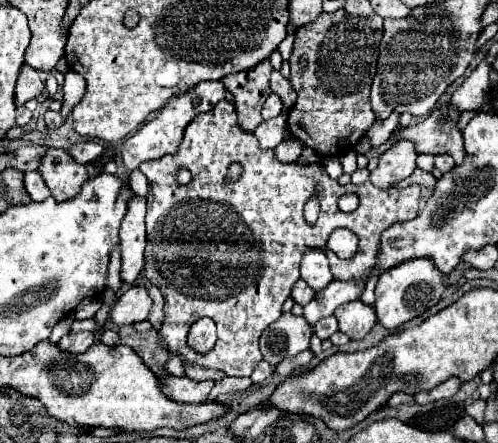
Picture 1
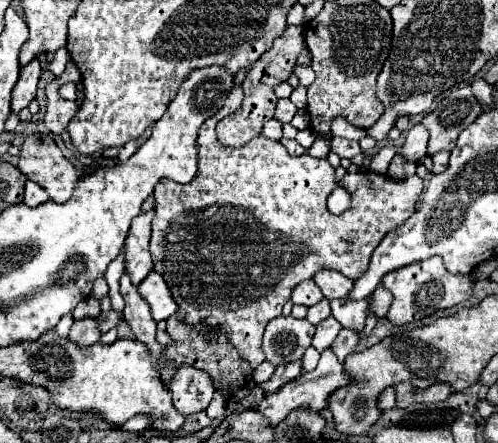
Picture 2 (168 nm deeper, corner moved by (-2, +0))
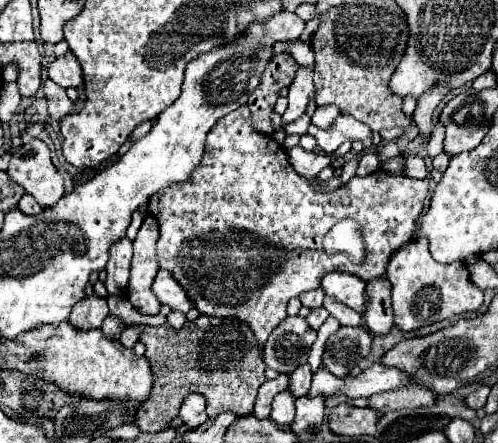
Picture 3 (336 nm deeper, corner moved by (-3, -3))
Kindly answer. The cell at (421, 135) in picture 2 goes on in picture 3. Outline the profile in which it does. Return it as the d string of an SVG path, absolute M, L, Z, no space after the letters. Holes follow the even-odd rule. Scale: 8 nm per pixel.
M436 86L436 88L432 88L432 90L428 90L428 92L422 94L422 98L420 98L420 102L418 102L416 110L414 110L412 120L414 120L414 124L416 124L418 130L420 130L420 138L422 138L422 144L424 144L424 146L428 144L428 140L430 140L430 136L432 136L432 132L434 132L432 114L434 114L436 106L440 104L440 100L442 100L446 94L448 94L448 88Z

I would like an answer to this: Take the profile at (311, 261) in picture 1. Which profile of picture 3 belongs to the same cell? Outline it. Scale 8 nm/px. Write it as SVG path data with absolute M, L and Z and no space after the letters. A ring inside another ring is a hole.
M330 272L322 278L322 290L338 302L364 312L366 282L348 272Z

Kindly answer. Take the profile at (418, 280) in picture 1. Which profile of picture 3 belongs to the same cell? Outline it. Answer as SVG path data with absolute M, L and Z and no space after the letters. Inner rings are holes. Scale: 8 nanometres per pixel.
M426 238L412 240L404 248L396 250L396 254L392 254L388 262L386 278L392 284L394 324L404 332L412 332L426 324L434 324L462 312L478 310L482 306L482 290L470 282L466 264L438 264L428 252Z

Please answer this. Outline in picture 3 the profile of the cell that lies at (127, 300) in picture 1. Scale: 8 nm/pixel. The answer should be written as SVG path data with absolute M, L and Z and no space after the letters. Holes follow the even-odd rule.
M160 270L156 274L154 284L152 284L152 294L160 300L160 304L170 306L170 310L178 310L178 312L186 314L192 308L192 302L188 300L186 292L166 270Z

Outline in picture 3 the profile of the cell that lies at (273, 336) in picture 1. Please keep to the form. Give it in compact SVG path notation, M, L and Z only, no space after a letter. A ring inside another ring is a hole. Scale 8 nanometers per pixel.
M288 316L268 336L262 358L268 368L290 374L308 360L314 340L316 330L312 330L304 318Z

